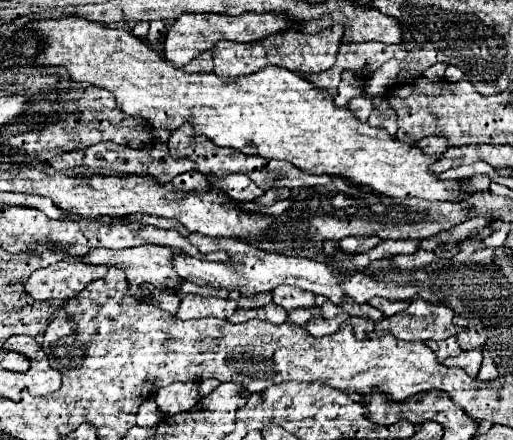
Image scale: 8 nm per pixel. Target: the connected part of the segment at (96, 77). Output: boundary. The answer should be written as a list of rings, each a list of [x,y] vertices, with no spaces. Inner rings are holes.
[[[81,18],[51,20],[31,26],[35,32],[47,38],[47,46],[37,56],[39,66],[57,66],[69,70],[75,82],[89,82],[109,90],[117,102],[123,106],[123,112],[129,116],[139,116],[147,120],[153,128],[165,128],[169,132],[177,130],[183,122],[189,122],[195,128],[195,134],[207,136],[217,146],[235,148],[243,154],[255,154],[263,158],[277,158],[295,164],[307,174],[329,174],[341,176],[353,186],[365,186],[375,194],[391,198],[423,198],[431,202],[457,202],[467,198],[461,190],[465,178],[441,180],[439,174],[431,170],[431,164],[443,156],[427,156],[415,144],[403,144],[387,130],[361,122],[353,116],[347,106],[335,106],[335,96],[327,94],[323,88],[313,86],[303,76],[297,76],[289,70],[277,66],[265,66],[261,72],[241,76],[241,78],[219,78],[217,74],[187,74],[179,68],[173,68],[167,60],[149,48],[143,40],[131,36],[127,30],[105,28],[95,22]]]

